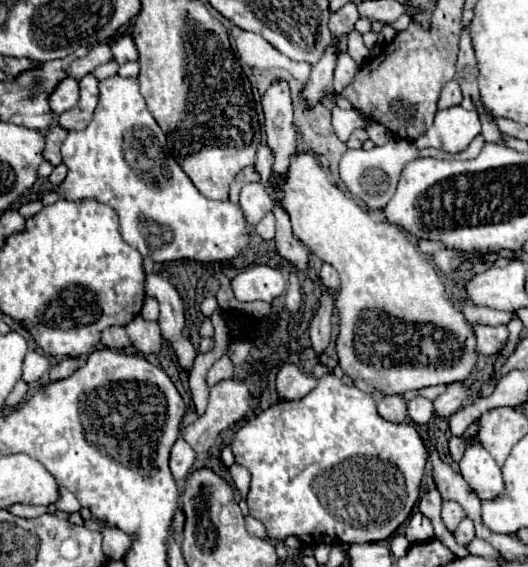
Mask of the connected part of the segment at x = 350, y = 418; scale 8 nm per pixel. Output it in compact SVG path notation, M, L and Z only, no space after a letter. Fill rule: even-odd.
M333 373L323 375L317 381L317 387L307 393L303 399L297 401L279 401L275 405L271 405L269 409L261 411L253 421L247 421L233 437L233 455L235 461L243 467L249 469L251 473L251 489L245 497L247 507L249 507L249 515L259 519L265 529L267 529L267 537L273 541L285 541L289 535L295 535L303 545L315 547L321 543L333 545L333 543L375 543L375 541L385 541L389 539L399 525L405 523L405 519L411 515L417 499L419 499L419 485L421 485L421 477L425 473L425 463L429 459L429 451L427 451L427 443L423 441L423 437L419 435L419 431L415 429L415 423L411 421L403 421L403 423L389 423L385 421L377 409L375 409L375 401L369 393L357 389L357 387L349 387L345 383L341 383Z

